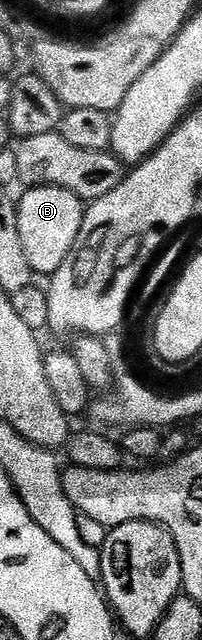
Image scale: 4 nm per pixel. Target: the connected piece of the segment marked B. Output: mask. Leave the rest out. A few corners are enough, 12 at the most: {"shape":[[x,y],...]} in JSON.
{"shape":[[30,186],[16,203],[34,275],[63,268],[86,203],[58,186]]}

